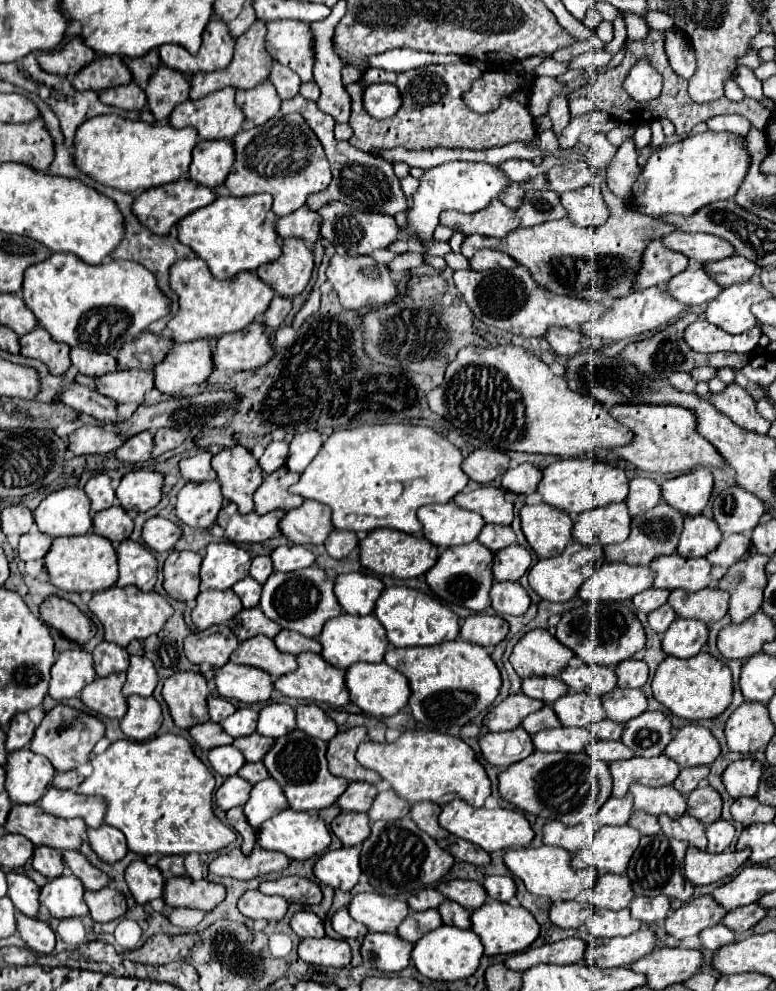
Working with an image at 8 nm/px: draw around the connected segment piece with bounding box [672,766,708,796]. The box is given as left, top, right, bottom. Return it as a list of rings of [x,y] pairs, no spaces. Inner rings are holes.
[[[698,766],[698,768],[684,768],[684,770],[680,770],[680,774],[678,774],[678,778],[674,780],[674,788],[678,790],[678,792],[682,792],[682,794],[690,794],[702,780],[706,780],[706,776],[708,776],[708,766]]]

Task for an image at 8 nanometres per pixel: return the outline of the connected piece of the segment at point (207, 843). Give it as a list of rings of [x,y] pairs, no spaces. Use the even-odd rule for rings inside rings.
[[[162,734],[144,742],[134,740],[116,740],[102,754],[96,754],[92,760],[94,772],[78,786],[78,794],[98,796],[106,802],[104,822],[124,832],[128,848],[136,854],[190,854],[190,852],[216,852],[234,842],[236,834],[224,826],[212,812],[212,794],[214,794],[214,776],[212,772],[196,758],[192,746],[186,738],[176,734]]]

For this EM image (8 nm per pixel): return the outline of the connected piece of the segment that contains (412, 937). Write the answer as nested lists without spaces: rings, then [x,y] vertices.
[[[430,910],[430,912],[410,912],[404,922],[398,926],[398,936],[406,942],[416,942],[420,940],[426,932],[434,930],[442,926],[442,920],[440,920],[440,914],[438,910]]]

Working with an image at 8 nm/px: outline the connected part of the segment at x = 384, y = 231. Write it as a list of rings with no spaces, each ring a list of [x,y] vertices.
[[[330,202],[318,210],[322,216],[322,238],[330,240],[334,246],[346,246],[348,254],[372,254],[374,250],[388,248],[392,242],[398,240],[398,224],[392,216],[372,214],[372,212],[352,212],[342,202]]]

